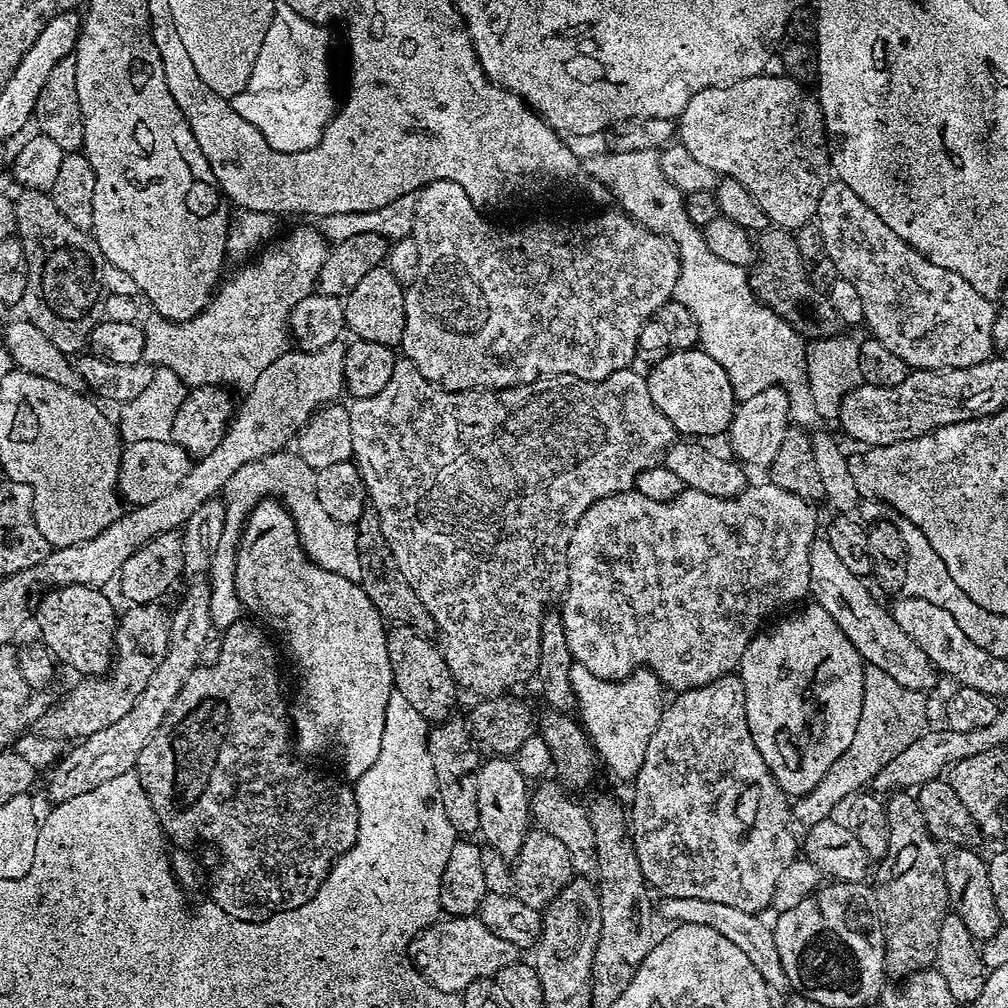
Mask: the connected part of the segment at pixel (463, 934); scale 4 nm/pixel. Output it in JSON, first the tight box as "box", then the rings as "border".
{"box":[408,915,522,994],"border":[[[479,915],[453,916],[437,920],[435,924],[423,928],[419,934],[412,937],[408,946],[408,955],[412,957],[413,966],[438,990],[457,994],[464,993],[466,986],[470,986],[475,980],[495,978],[498,970],[502,970],[502,966],[514,966],[522,960],[521,949],[516,948],[514,942],[506,942],[503,938],[498,938],[498,934],[490,934],[490,930],[486,930]]]}

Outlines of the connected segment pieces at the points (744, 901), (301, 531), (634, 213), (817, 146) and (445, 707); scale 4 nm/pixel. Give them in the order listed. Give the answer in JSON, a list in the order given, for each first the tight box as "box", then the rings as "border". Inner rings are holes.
[{"box":[630,674,798,913],"border":[[[732,674],[722,676],[706,686],[681,692],[675,699],[676,701],[669,708],[667,705],[661,711],[658,726],[650,738],[650,746],[646,746],[646,758],[642,758],[642,766],[631,785],[633,788],[632,808],[630,804],[630,835],[634,850],[638,854],[638,866],[642,866],[642,874],[649,889],[656,891],[657,888],[661,897],[703,898],[705,902],[720,902],[722,906],[732,906],[734,910],[763,913],[763,908],[767,909],[772,903],[774,886],[782,870],[786,870],[786,866],[790,866],[790,862],[797,859],[798,840],[797,837],[796,840],[792,837],[793,825],[790,823],[789,801],[785,793],[776,785],[775,778],[768,773],[768,767],[762,762],[758,750],[752,744],[751,736],[748,735],[739,679]]]},{"box":[210,450,359,630],"border":[[[285,450],[263,456],[253,464],[242,466],[228,480],[226,489],[225,529],[222,540],[214,554],[210,571],[210,614],[212,623],[223,630],[241,619],[242,605],[236,597],[234,586],[234,570],[236,569],[236,548],[240,545],[240,535],[244,532],[244,524],[252,509],[262,500],[278,498],[287,508],[292,520],[296,523],[296,532],[300,536],[300,545],[313,564],[322,570],[333,572],[346,580],[359,581],[358,546],[356,545],[356,529],[350,524],[339,524],[322,510],[322,502],[318,502],[316,493],[317,469],[306,466],[295,451]]]},{"box":[582,150,820,427],"border":[[[601,150],[589,160],[585,159],[582,168],[621,204],[617,205],[637,224],[649,228],[656,236],[667,238],[674,245],[680,258],[674,300],[692,315],[699,347],[722,366],[733,393],[754,398],[754,394],[778,387],[788,396],[789,421],[795,427],[814,427],[820,413],[814,406],[807,382],[805,337],[757,300],[748,285],[748,272],[744,268],[722,261],[707,249],[701,229],[686,218],[685,193],[679,192],[662,174],[660,152]]]},{"box":[678,74,830,230],"border":[[[761,74],[754,78],[746,78],[742,82],[734,82],[734,86],[711,88],[694,94],[694,98],[686,102],[686,110],[682,110],[682,114],[678,117],[678,143],[686,146],[686,150],[690,150],[690,158],[695,158],[702,166],[708,166],[710,170],[714,170],[717,177],[729,176],[734,178],[734,182],[740,182],[750,192],[754,202],[762,208],[762,214],[766,214],[769,225],[785,230],[795,230],[809,223],[816,215],[818,198],[822,198],[822,190],[830,182],[830,148],[826,143],[824,115],[820,113],[820,106],[815,95],[809,89],[807,92],[804,89],[807,87],[801,81],[792,79],[791,76],[768,75]]]},{"box":[386,624,458,722],"border":[[[404,624],[389,627],[386,632],[386,654],[390,658],[392,687],[418,714],[429,722],[447,720],[453,715],[452,707],[456,704],[458,685],[456,679],[444,661],[443,651],[435,643],[431,644],[427,635]]]}]

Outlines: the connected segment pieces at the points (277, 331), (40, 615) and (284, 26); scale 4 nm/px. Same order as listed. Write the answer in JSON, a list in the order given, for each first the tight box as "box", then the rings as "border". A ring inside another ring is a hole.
[{"box":[140,228,329,392],"border":[[[298,228],[267,245],[230,282],[225,281],[213,293],[208,307],[194,318],[175,321],[155,312],[147,313],[140,324],[143,330],[143,361],[155,367],[170,369],[190,388],[219,384],[247,392],[263,370],[287,351],[290,342],[288,319],[292,309],[315,291],[317,276],[329,251],[327,240],[317,229]]]},{"box":[34,586,118,678],"border":[[[86,586],[53,588],[40,597],[34,612],[34,620],[40,623],[43,647],[61,665],[81,672],[78,674],[84,678],[105,675],[113,662],[118,612],[104,595],[101,589]]]},{"box":[230,3,337,152],"border":[[[281,3],[273,14],[249,84],[230,100],[238,118],[246,118],[274,150],[305,152],[320,147],[322,134],[337,111],[337,97],[332,97],[328,32],[327,27],[294,14],[290,6]]]}]

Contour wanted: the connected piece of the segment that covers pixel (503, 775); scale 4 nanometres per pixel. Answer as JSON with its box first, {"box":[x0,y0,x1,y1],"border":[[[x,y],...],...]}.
{"box":[476,756,530,862],"border":[[[503,756],[485,759],[476,773],[478,778],[479,835],[487,847],[498,850],[508,862],[515,861],[522,842],[530,830],[530,784],[518,770],[515,761]]]}

